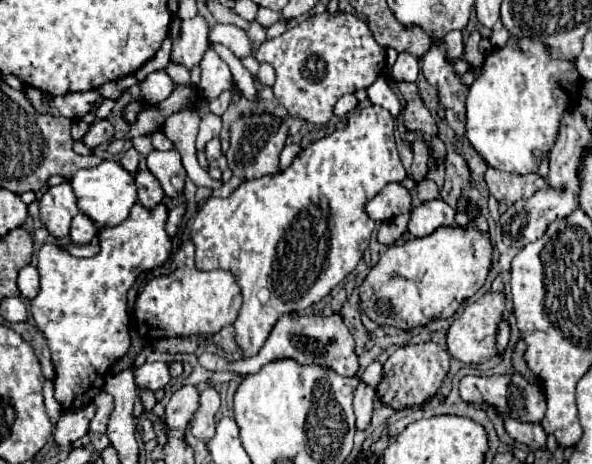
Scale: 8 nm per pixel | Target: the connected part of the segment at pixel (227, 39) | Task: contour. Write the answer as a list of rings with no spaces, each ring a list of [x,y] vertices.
[[[216,25],[214,31],[210,33],[210,41],[226,45],[238,59],[250,55],[250,41],[246,31],[234,27],[234,25]]]

